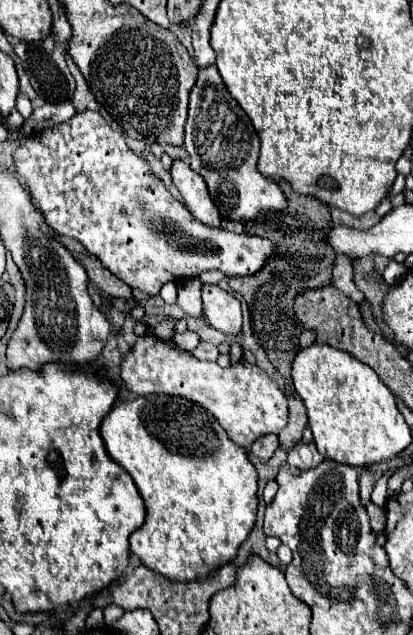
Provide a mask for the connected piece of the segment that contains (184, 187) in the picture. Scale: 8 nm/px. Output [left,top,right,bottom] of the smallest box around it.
[171,159,221,227]

